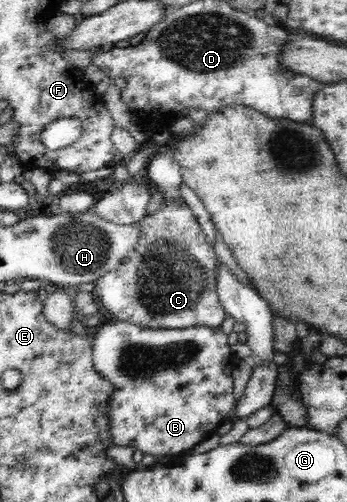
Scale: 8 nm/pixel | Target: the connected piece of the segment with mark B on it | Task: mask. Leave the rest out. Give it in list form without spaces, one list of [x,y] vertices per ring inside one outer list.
[[[117,320],[101,325],[94,335],[93,363],[97,373],[114,386],[108,413],[114,445],[134,447],[144,454],[162,458],[183,455],[215,435],[227,421],[226,415],[235,402],[232,394],[234,379],[229,370],[232,355],[228,335],[221,327],[154,330]]]

